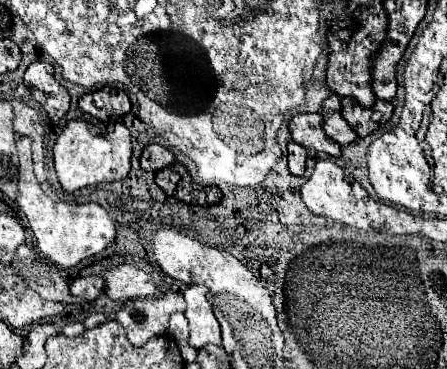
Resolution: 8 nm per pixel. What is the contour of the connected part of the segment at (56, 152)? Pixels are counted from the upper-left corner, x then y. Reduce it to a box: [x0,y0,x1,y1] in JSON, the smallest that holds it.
[53,120,131,192]

